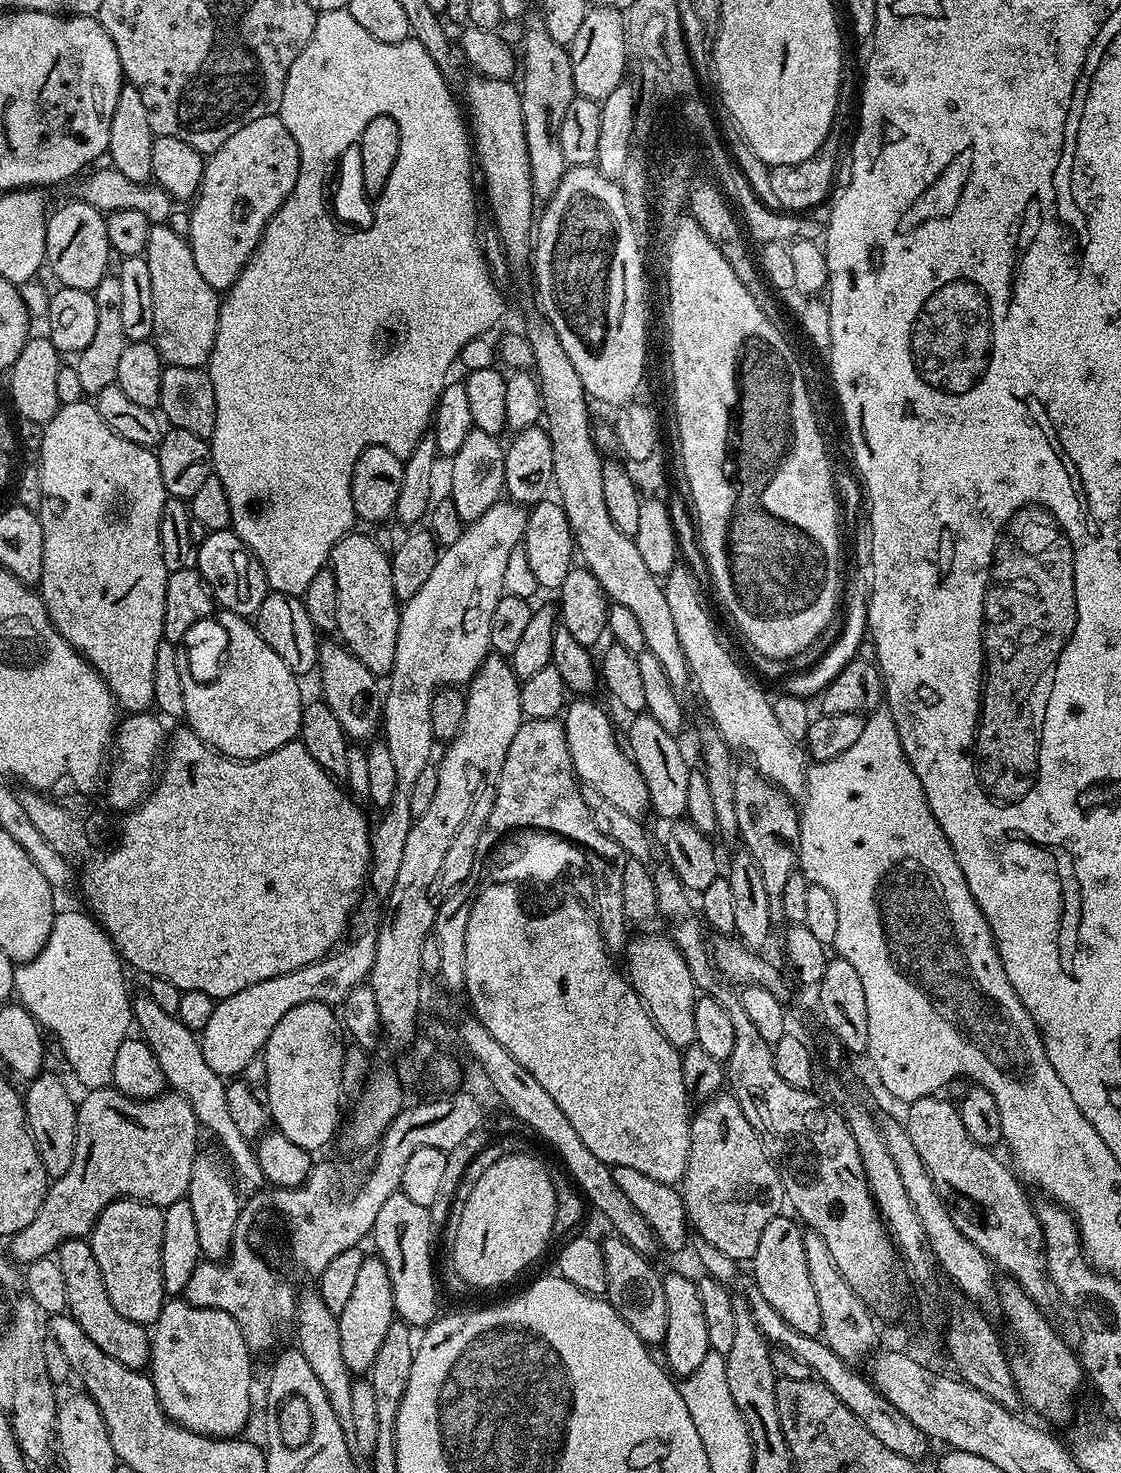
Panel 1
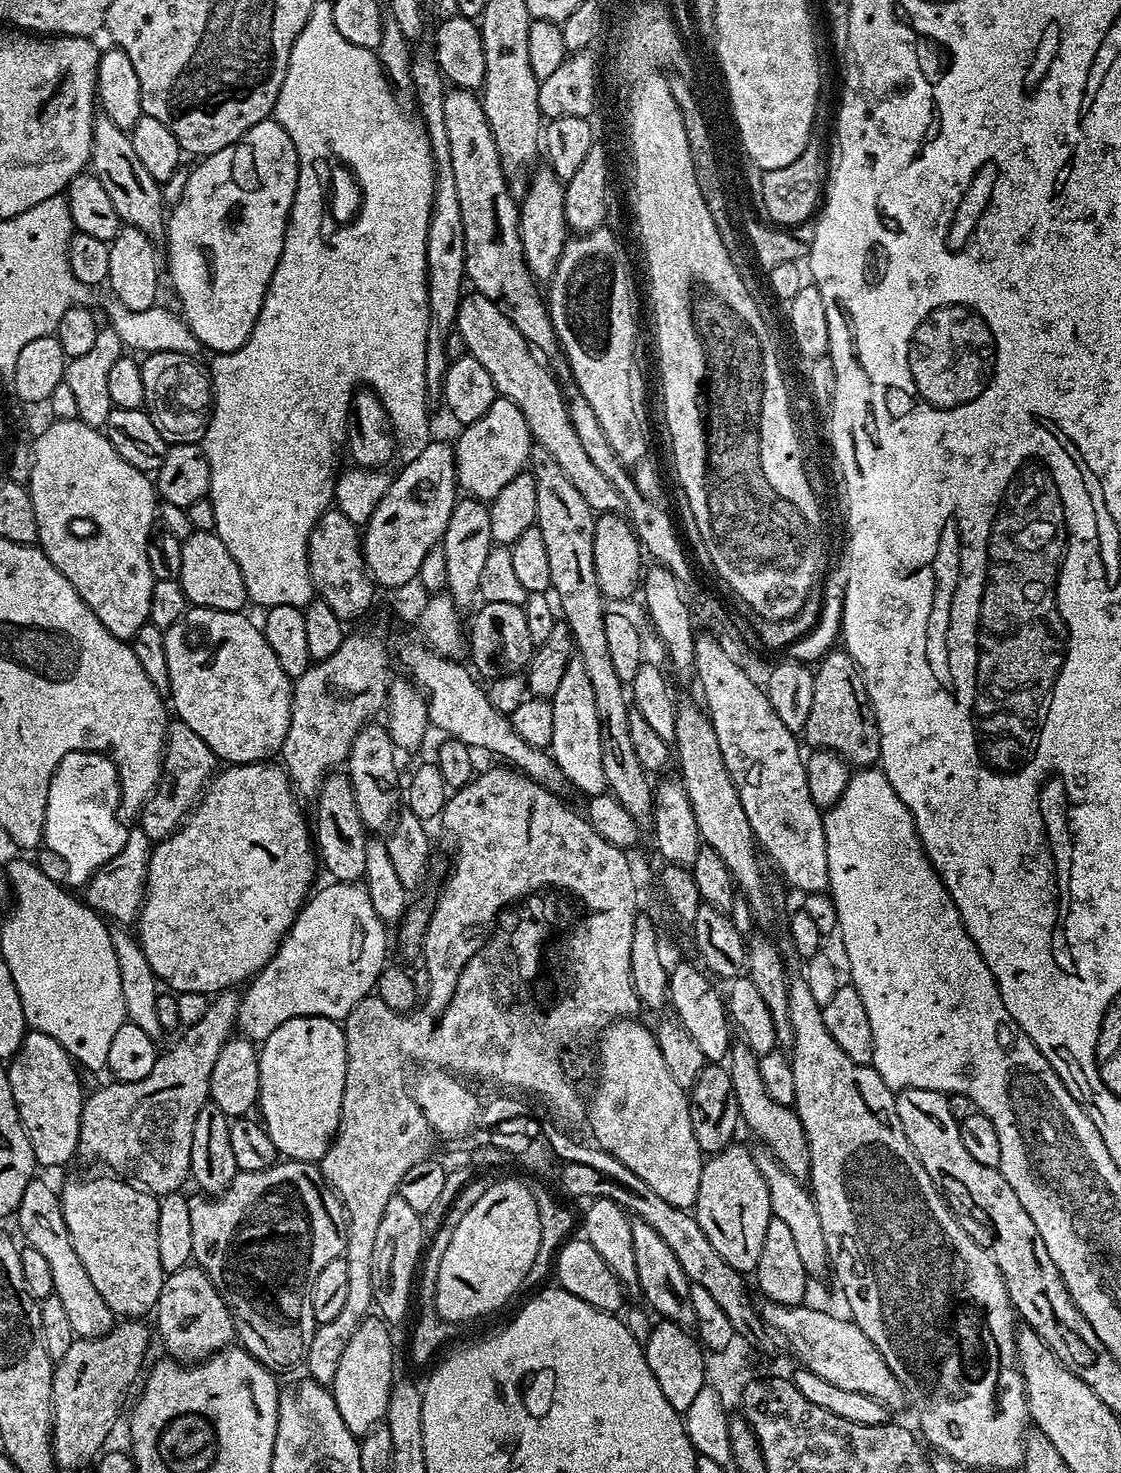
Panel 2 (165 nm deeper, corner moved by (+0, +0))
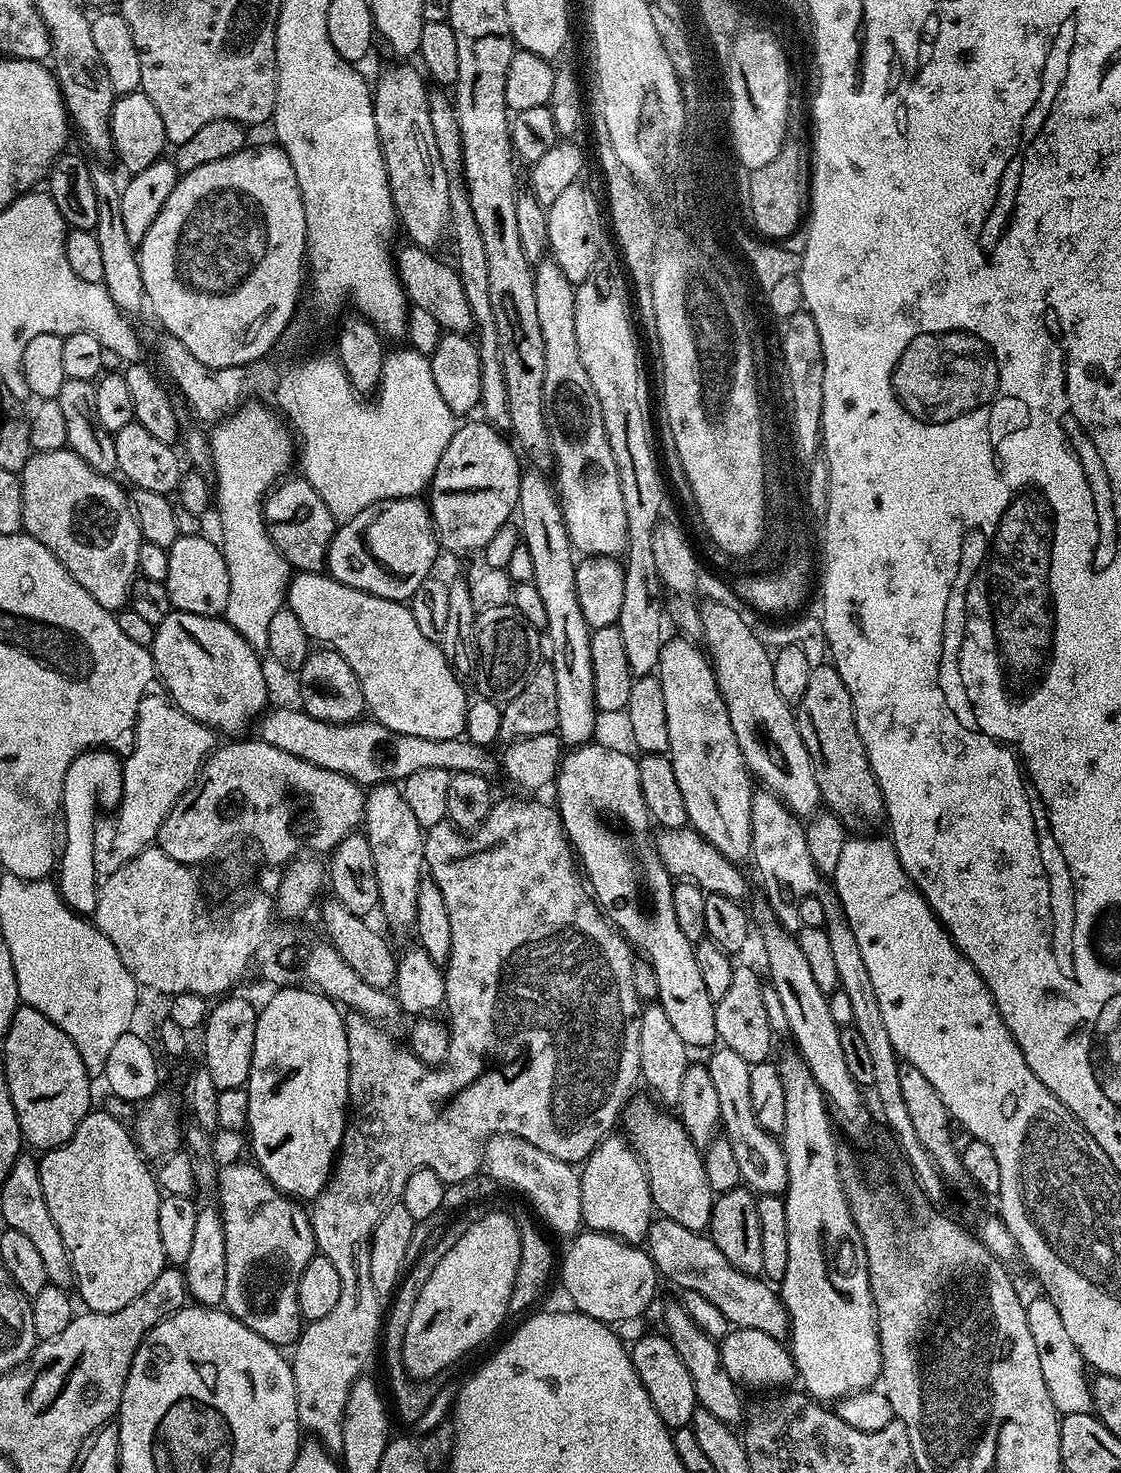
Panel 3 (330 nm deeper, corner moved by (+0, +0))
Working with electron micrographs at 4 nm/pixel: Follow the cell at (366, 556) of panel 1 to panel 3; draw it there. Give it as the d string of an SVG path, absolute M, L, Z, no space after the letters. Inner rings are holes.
M287 480L277 483L264 498L262 511L268 537L296 572L324 572L328 563L328 547L338 522L308 480Z

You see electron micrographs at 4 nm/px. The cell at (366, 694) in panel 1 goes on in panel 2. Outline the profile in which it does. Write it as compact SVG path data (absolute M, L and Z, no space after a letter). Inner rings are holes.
M369 722L362 730L358 730L346 761L346 771L358 802L358 814L362 814L364 827L372 834L383 833L402 807L402 792L396 789L396 783L400 780L400 772L396 769L398 749L387 727L383 723L376 723Z

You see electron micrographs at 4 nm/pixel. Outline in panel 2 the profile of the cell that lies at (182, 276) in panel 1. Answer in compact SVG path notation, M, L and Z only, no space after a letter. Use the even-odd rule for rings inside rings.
M97 115L92 127L92 158L90 161L92 175L102 182L114 210L118 210L121 221L127 227L142 230L154 242L160 242L166 236L166 205L160 193L161 181L150 178L146 166L142 166L138 154L134 154L134 142L125 129L114 126L110 118Z

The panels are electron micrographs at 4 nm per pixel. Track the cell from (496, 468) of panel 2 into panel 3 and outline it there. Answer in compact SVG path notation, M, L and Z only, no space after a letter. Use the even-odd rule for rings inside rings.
M477 418L473 424L461 423L450 438L450 446L442 450L438 470L434 470L434 478L430 485L430 493L432 492L430 507L432 521L436 527L436 539L443 551L445 548L456 556L464 556L467 552L479 553L486 546L486 542L490 542L490 538L498 534L500 527L513 519L518 508L522 465L516 461L517 449L510 440L508 445L507 439L509 440L509 437L501 429Z

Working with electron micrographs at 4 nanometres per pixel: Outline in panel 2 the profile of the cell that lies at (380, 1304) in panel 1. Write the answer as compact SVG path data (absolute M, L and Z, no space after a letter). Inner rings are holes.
M383 1319L363 1320L358 1330L354 1330L350 1343L346 1345L346 1351L338 1361L338 1370L330 1385L332 1397L338 1406L338 1414L342 1414L342 1422L346 1422L346 1430L350 1430L358 1438L363 1438L371 1428L377 1427L388 1414L394 1383L392 1336L388 1331L389 1325Z

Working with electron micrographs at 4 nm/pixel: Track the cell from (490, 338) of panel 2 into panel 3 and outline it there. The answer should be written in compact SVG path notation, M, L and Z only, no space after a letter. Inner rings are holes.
M407 246L395 253L396 272L400 275L400 284L404 287L409 305L427 310L440 323L444 332L468 334L473 331L470 302L466 300L466 290L462 290L460 274L451 263L443 264L435 260L433 253L424 248Z

